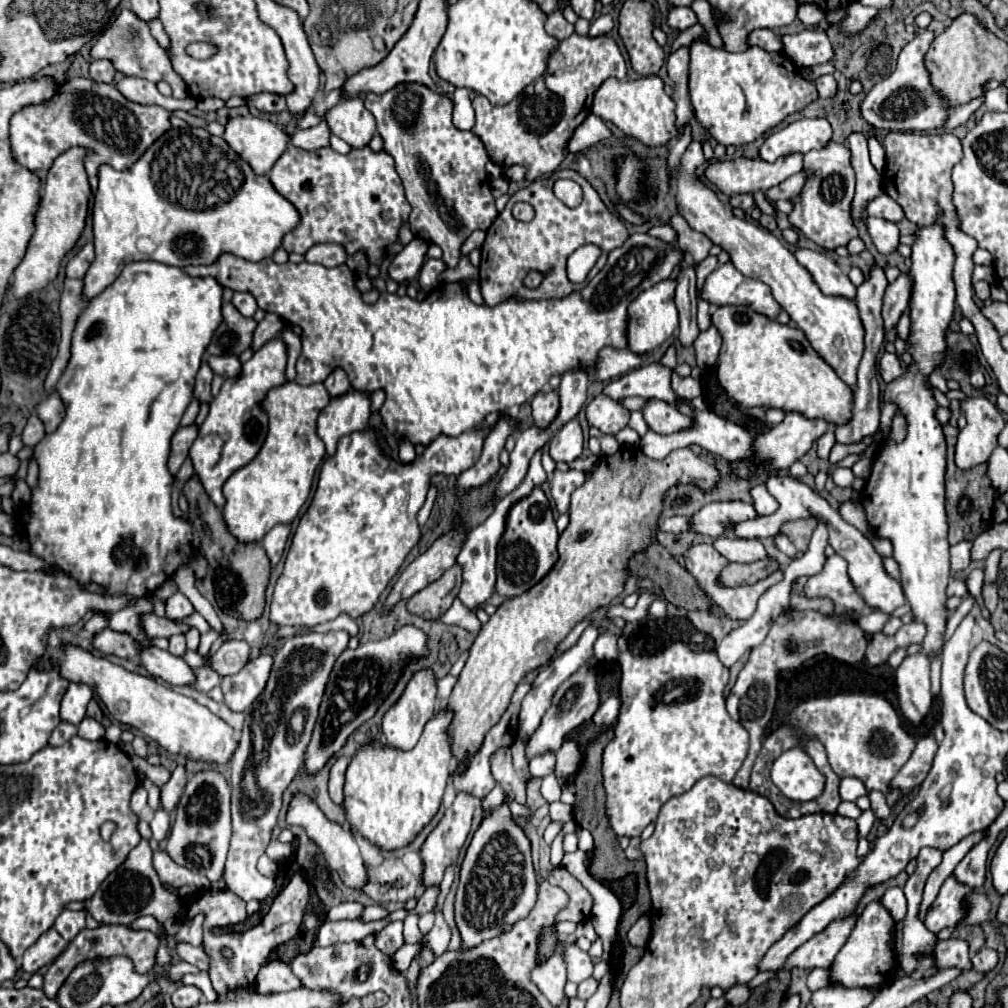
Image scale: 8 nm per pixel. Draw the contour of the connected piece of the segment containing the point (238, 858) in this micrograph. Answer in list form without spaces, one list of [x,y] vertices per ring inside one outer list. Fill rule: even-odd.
[[[311,632],[305,636],[289,638],[273,656],[273,670],[263,694],[245,712],[245,726],[239,748],[231,762],[231,820],[233,836],[225,864],[225,882],[231,892],[245,902],[263,902],[275,890],[275,880],[265,878],[257,870],[257,860],[265,852],[271,832],[277,824],[285,788],[303,766],[303,754],[311,740],[317,710],[329,672],[339,654],[349,644],[349,632]],[[295,710],[305,710],[305,730],[295,736],[289,734],[289,718]]]

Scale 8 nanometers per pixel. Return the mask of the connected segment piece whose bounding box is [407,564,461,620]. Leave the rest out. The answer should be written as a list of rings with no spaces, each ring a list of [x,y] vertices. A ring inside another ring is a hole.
[[[455,564],[439,580],[431,582],[427,588],[423,588],[413,598],[409,598],[407,608],[409,612],[421,618],[437,620],[441,612],[445,612],[457,598],[459,586],[461,586],[461,566]]]

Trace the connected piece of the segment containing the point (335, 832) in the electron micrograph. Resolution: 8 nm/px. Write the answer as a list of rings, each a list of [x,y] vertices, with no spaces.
[[[297,794],[297,796],[293,798],[291,808],[289,808],[289,812],[287,812],[287,822],[289,822],[289,824],[303,826],[303,828],[307,830],[309,838],[311,838],[315,844],[319,844],[321,852],[325,854],[327,864],[329,864],[333,870],[339,872],[339,876],[341,876],[341,880],[345,882],[345,886],[355,888],[355,890],[363,890],[365,882],[369,882],[367,866],[365,866],[365,862],[363,862],[361,850],[359,850],[359,846],[357,846],[357,842],[355,842],[355,838],[353,838],[351,832],[345,832],[339,824],[329,822],[329,820],[325,818],[325,814],[317,808],[317,804],[315,804],[311,798],[303,796],[303,794]]]

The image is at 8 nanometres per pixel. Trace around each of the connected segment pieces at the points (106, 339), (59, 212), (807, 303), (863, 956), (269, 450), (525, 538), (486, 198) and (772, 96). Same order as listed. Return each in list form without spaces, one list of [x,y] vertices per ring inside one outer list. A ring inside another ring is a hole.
[[[129,262],[125,264],[119,278],[107,286],[99,296],[91,298],[85,306],[85,310],[79,314],[73,338],[71,338],[71,358],[67,362],[67,368],[63,370],[59,382],[55,384],[55,392],[61,396],[65,404],[65,418],[57,426],[53,434],[45,434],[45,438],[33,448],[33,456],[39,464],[39,482],[35,488],[31,488],[31,502],[19,508],[19,522],[21,522],[21,534],[29,542],[29,554],[43,558],[49,564],[59,566],[63,572],[73,576],[79,584],[99,584],[105,588],[107,596],[123,596],[129,594],[133,598],[151,596],[163,580],[169,580],[179,568],[189,566],[195,574],[195,580],[203,580],[207,576],[207,560],[193,548],[193,530],[191,524],[183,518],[173,516],[171,508],[171,490],[173,490],[173,476],[167,470],[167,458],[169,458],[169,444],[171,436],[179,428],[181,416],[185,408],[189,406],[193,398],[193,384],[195,374],[199,370],[199,364],[203,360],[205,348],[211,342],[213,332],[221,324],[221,294],[223,288],[213,278],[191,278],[181,268],[167,266],[161,262]]]
[[[71,148],[61,156],[57,156],[53,166],[49,168],[49,174],[45,178],[45,188],[41,190],[35,222],[33,222],[35,224],[33,236],[29,240],[29,246],[21,264],[15,268],[15,274],[13,274],[15,298],[25,298],[31,292],[43,290],[47,284],[51,284],[57,278],[61,260],[77,244],[83,232],[87,210],[89,210],[89,196],[91,196],[91,188],[83,168],[85,154],[87,154],[85,148]]]
[[[691,142],[687,152],[681,156],[679,172],[677,172],[677,210],[687,220],[687,224],[705,234],[713,244],[721,246],[729,256],[733,266],[745,274],[747,278],[757,278],[771,286],[775,300],[781,308],[791,316],[791,320],[805,332],[811,346],[819,352],[819,356],[831,364],[831,368],[839,374],[843,382],[851,388],[857,384],[857,366],[863,356],[865,330],[861,326],[861,318],[857,314],[857,306],[853,300],[843,296],[825,296],[819,286],[813,282],[809,270],[805,270],[793,252],[781,244],[777,236],[761,226],[739,220],[727,206],[719,200],[717,192],[707,188],[703,180],[697,178],[695,170],[705,162],[703,148],[699,142]]]
[[[881,902],[867,904],[851,936],[847,938],[845,946],[837,952],[829,968],[831,984],[839,984],[843,988],[869,988],[869,990],[881,990],[889,986],[899,968],[897,954],[893,952],[893,930],[895,930],[895,920],[881,906]]]
[[[285,382],[267,394],[263,402],[269,414],[267,440],[261,452],[247,466],[231,474],[223,486],[223,518],[239,542],[261,542],[273,526],[291,524],[307,502],[315,470],[325,456],[325,444],[315,432],[315,422],[329,400],[323,384],[299,386],[297,382]]]
[[[535,488],[533,494],[517,502],[507,516],[507,530],[499,542],[497,556],[497,594],[503,598],[521,596],[525,590],[531,590],[557,562],[557,538],[559,530],[555,526],[555,516],[549,508],[547,496],[541,488]]]
[[[399,84],[383,96],[369,94],[365,108],[377,120],[383,150],[393,156],[407,200],[413,206],[409,216],[413,234],[441,246],[445,264],[455,268],[465,238],[473,230],[489,228],[499,214],[485,174],[489,156],[483,142],[473,132],[457,130],[451,122],[451,100],[423,84]]]
[[[695,40],[689,52],[689,94],[695,118],[723,146],[743,146],[757,140],[819,96],[815,84],[807,82],[785,54],[771,54],[759,46],[745,52],[727,52],[703,40]]]

